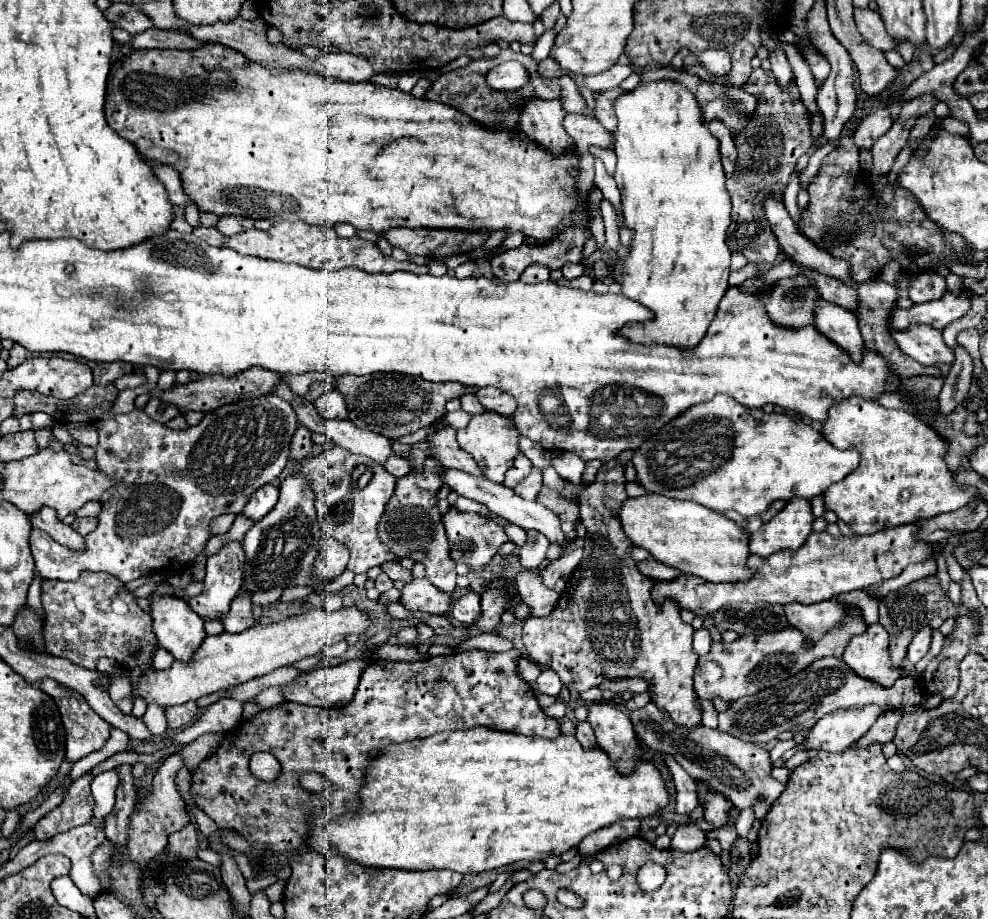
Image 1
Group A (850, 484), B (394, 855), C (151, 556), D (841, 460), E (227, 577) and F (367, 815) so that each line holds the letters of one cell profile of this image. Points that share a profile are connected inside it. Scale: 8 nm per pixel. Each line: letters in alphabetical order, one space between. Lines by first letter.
A
B F
C
D
E

